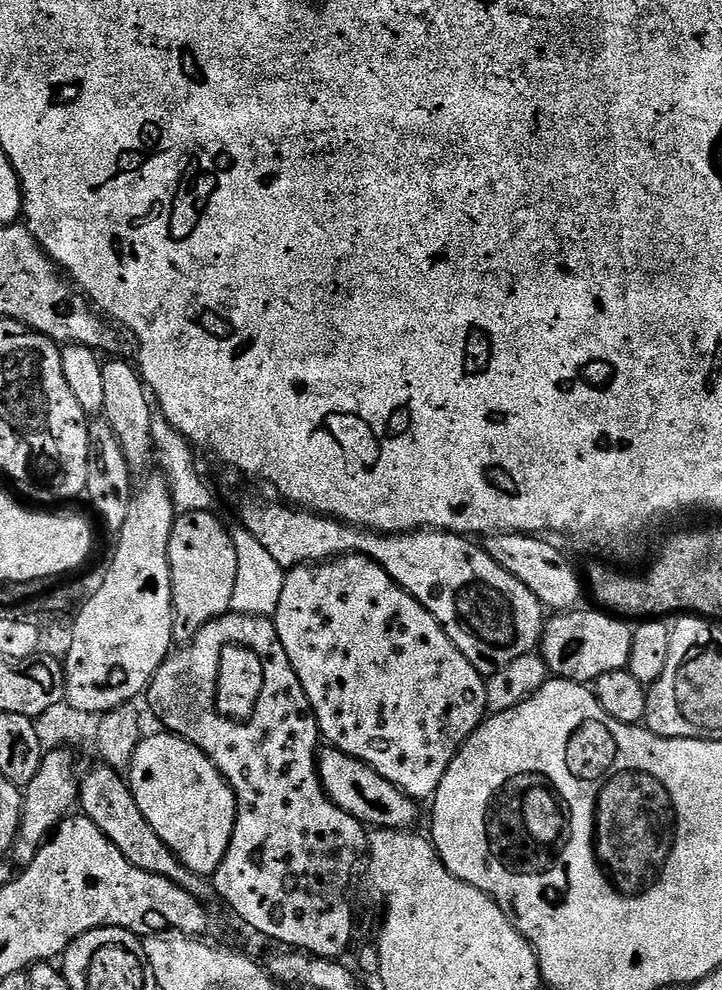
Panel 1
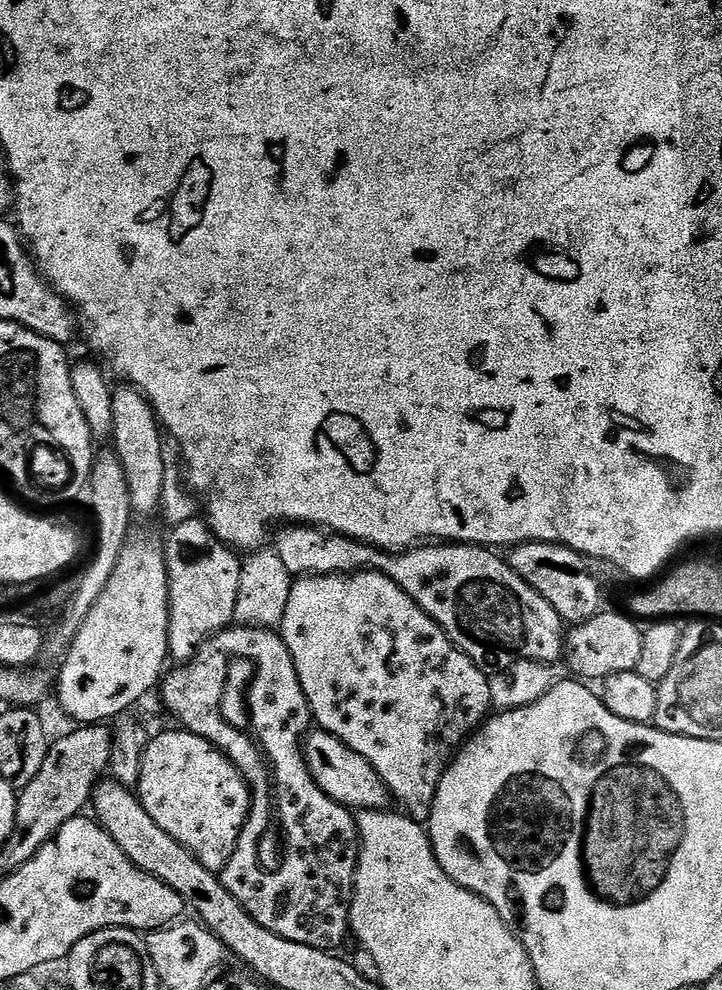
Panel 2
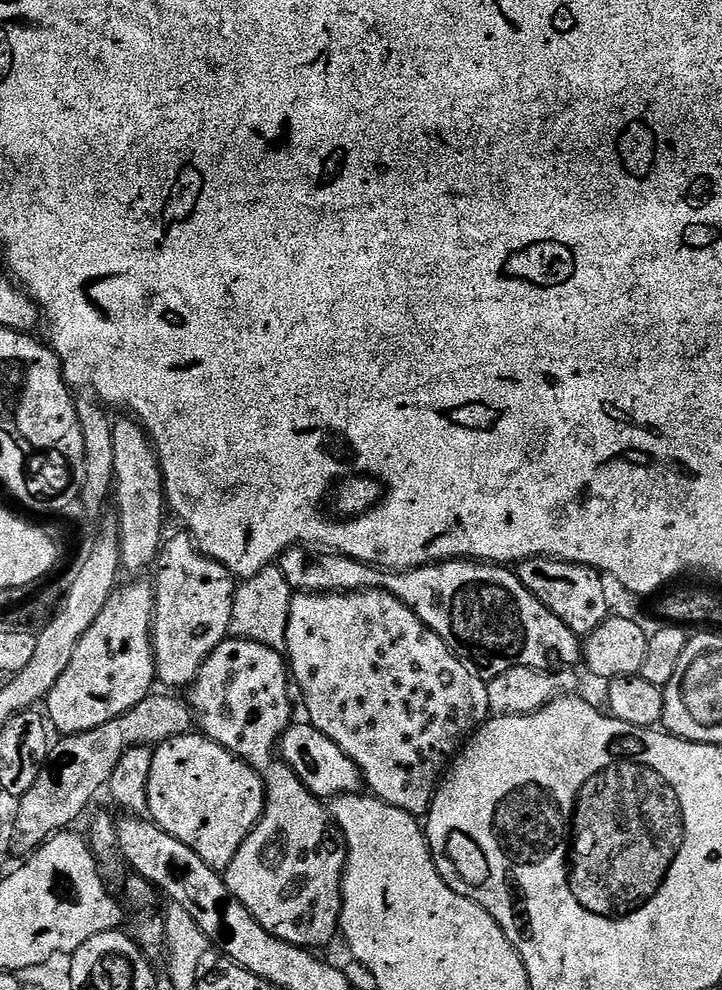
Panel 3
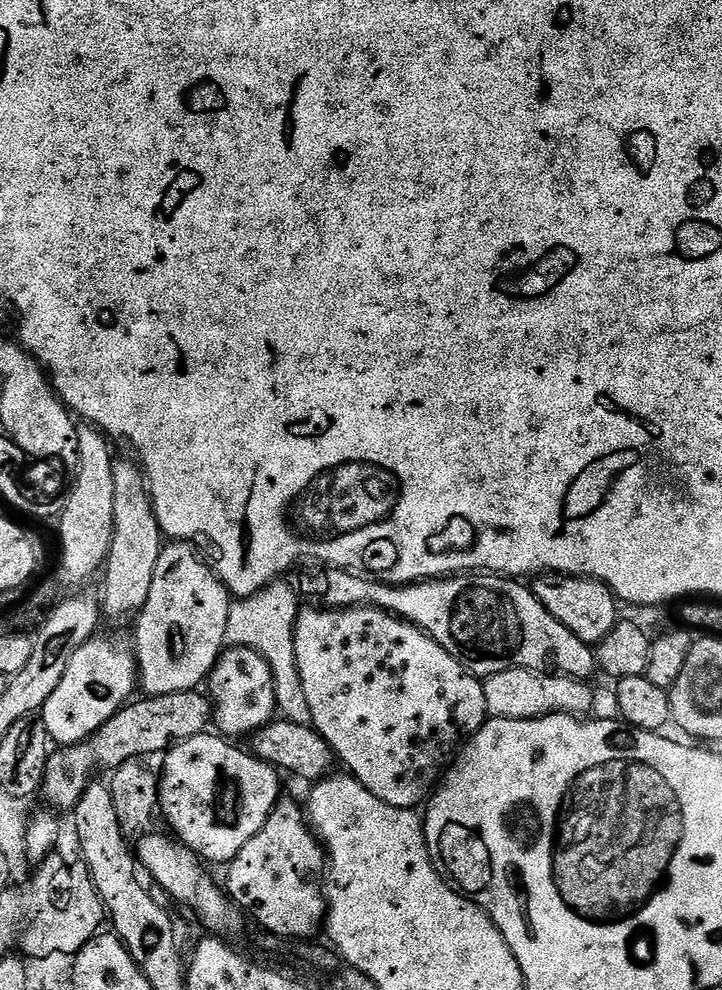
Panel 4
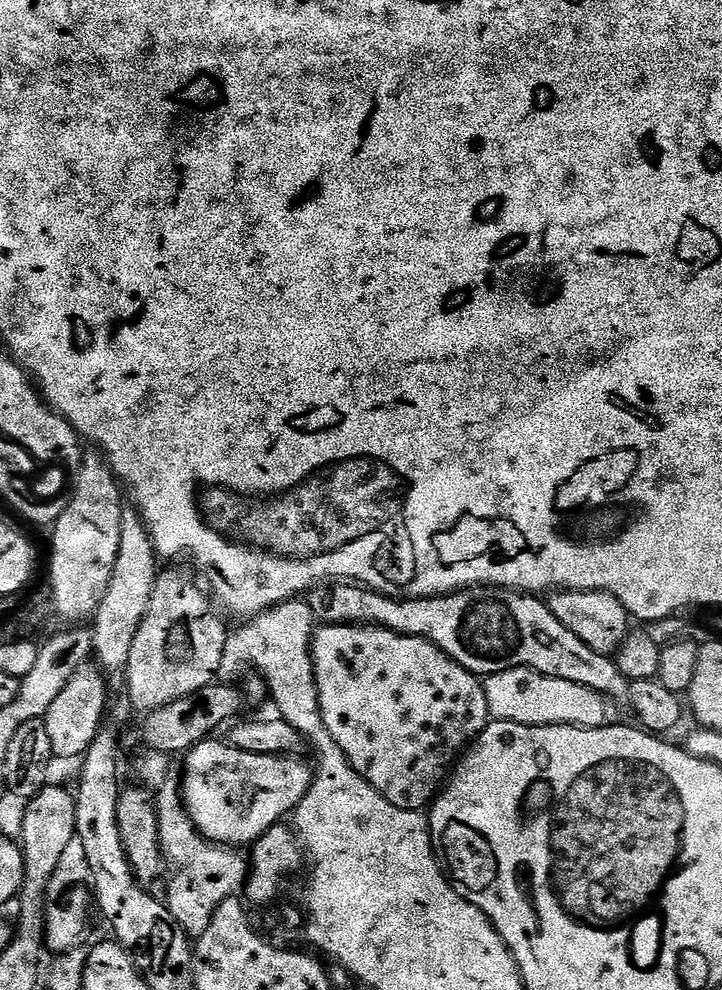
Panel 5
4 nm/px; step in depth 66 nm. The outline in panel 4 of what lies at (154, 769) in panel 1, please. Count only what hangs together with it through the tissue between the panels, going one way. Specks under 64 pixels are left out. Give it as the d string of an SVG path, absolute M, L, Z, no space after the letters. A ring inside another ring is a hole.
M211 731L204 732L194 738L186 738L180 744L173 744L167 752L163 753L164 769L159 769L160 777L160 803L159 815L168 819L168 824L173 828L175 839L185 844L191 852L195 852L201 861L209 860L212 864L227 866L232 859L266 826L270 814L280 803L281 773L266 761L251 751L243 752L235 748L235 743L229 742L219 734Z

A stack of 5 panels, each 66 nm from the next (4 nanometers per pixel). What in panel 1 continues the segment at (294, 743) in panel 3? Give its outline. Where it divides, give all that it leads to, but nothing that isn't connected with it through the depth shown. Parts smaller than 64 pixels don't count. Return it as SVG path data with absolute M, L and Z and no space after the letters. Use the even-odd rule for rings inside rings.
M324 746L318 753L318 767L324 793L361 824L373 829L401 830L411 829L415 825L412 823L416 820L417 801L411 800L405 792L398 790L398 786L386 782L386 778L382 778L382 774L378 774L366 762L346 754L340 748Z

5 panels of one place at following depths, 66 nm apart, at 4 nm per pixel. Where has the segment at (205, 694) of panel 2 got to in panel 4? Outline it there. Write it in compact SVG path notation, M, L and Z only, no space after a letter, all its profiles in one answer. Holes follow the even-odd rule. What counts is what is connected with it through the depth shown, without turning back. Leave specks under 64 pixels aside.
M229 647L221 652L206 681L206 692L211 699L215 731L225 738L251 737L272 723L278 712L271 668L253 649ZM288 798L281 799L280 803L276 805L274 811L270 814L270 818L266 822L266 826L262 826L262 830L258 830L258 834L254 834L254 838L250 838L250 842L246 842L246 846L242 846L240 853L232 859L231 864L227 865L226 872L228 872L228 884L226 883L226 891L233 904L240 909L241 913L253 916L258 923L264 927L265 933L274 936L283 936L285 938L312 938L316 931L321 931L322 925L326 920L326 901L324 898L324 885L326 880L326 853L324 845L320 843L315 832L312 831L307 819L306 812L303 807L300 808L294 801Z

